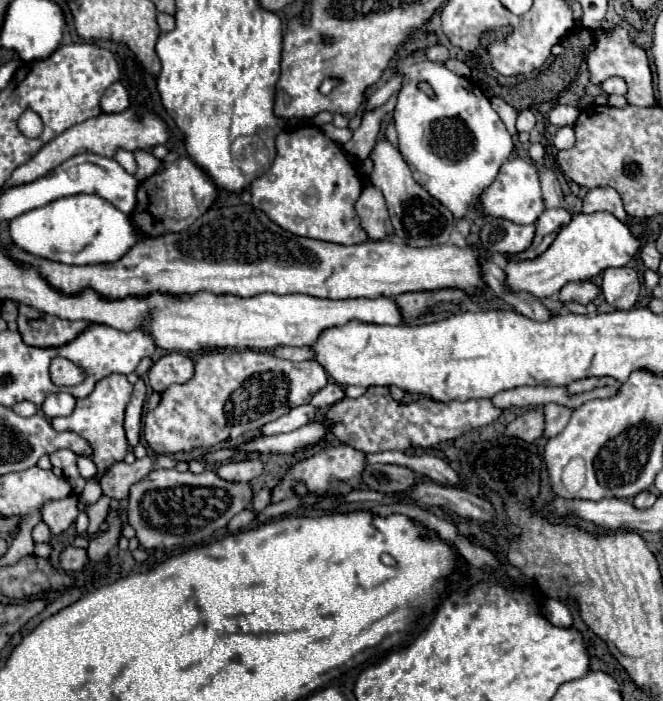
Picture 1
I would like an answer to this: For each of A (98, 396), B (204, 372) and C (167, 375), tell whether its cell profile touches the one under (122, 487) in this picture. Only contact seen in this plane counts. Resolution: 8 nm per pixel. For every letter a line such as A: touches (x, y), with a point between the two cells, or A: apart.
A: touches (105, 471)
B: touches (164, 454)
C: apart

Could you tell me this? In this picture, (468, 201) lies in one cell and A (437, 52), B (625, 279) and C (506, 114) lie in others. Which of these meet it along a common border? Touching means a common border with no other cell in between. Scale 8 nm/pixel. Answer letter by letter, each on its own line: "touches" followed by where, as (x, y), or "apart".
A: touches (431, 60)
B: apart
C: touches (499, 118)

